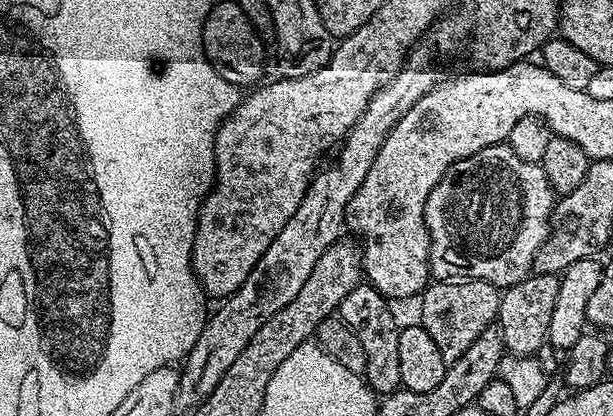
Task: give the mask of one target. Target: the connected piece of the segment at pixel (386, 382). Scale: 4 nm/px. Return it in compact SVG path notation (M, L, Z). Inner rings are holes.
M363 282L356 286L344 297L344 302L340 302L336 315L344 321L360 338L360 343L364 345L364 358L366 359L366 371L364 379L368 387L379 397L389 396L391 392L398 391L402 387L400 378L400 323L394 317L391 301L387 300L373 284Z

